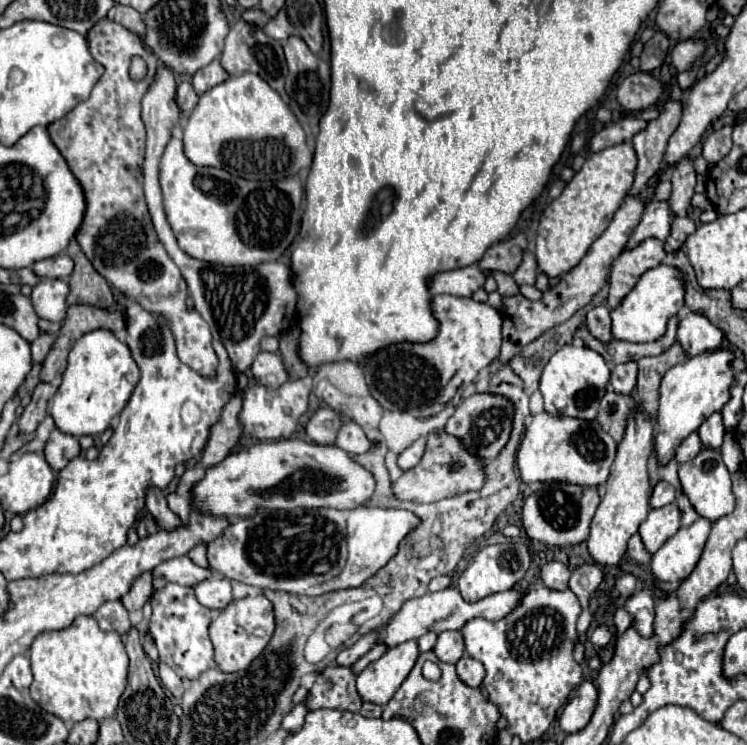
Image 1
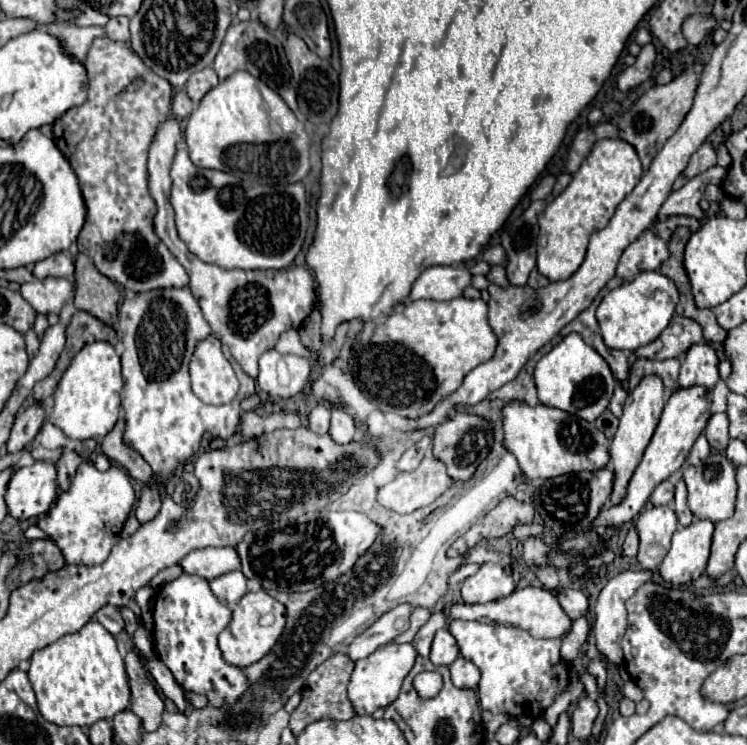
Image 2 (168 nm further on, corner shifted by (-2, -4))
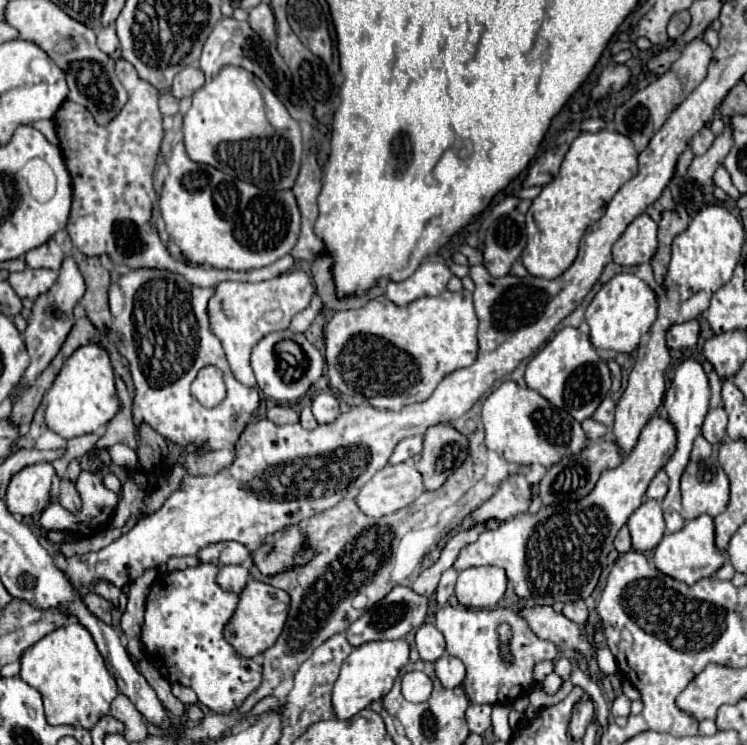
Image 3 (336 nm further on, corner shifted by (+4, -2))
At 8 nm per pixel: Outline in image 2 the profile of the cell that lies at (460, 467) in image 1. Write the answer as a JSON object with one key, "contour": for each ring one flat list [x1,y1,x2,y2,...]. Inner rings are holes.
{"contour":[[426,456,412,472,400,472,392,482,378,490,378,502,398,514,414,512,416,508,432,504,442,492,446,492,454,480,448,480,444,464]]}

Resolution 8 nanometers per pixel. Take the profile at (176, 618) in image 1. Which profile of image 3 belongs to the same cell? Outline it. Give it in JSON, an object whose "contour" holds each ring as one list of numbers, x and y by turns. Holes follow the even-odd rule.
{"contour":[[200,564,166,574,166,590,156,586,146,596,142,642,150,662,168,682,190,686,200,704,224,714,238,708,260,686,262,666,258,660,240,658,222,636,226,620,236,610,238,594,224,592,216,584,216,572,216,566]]}

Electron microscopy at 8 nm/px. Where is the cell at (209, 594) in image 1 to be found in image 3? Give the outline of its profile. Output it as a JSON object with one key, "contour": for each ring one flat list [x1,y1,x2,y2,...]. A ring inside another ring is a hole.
{"contour":[[220,566,218,570,218,586,222,590,230,590,240,594,248,582,248,570,244,566]]}

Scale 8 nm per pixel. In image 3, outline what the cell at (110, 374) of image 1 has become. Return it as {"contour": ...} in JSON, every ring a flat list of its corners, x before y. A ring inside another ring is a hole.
{"contour":[[96,344,80,346,62,366,46,400,46,426,62,438,76,438,102,430,118,412,114,370,104,348]]}

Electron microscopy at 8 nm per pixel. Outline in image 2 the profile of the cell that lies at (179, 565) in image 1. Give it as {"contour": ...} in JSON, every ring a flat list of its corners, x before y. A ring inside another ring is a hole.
{"contour":[[202,548,196,552,190,552,180,566,188,574,204,576,206,580,212,580,216,576,222,576,230,570,240,570,240,556,236,548]]}

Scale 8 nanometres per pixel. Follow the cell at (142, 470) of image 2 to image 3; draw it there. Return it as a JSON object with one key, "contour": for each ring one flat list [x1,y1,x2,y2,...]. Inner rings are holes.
{"contour":[[116,376,116,392,118,392,118,398,120,398,120,410,118,414,108,422,104,434,98,438,96,442,96,448,102,450,102,448,110,448,118,442,130,446,132,450,138,448,138,442,136,442,136,428,132,424,132,400,130,400,130,392,126,390,126,384,122,382,120,376]]}

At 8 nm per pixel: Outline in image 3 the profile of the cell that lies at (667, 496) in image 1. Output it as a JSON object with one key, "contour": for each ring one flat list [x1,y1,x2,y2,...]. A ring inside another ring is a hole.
{"contour":[[660,470,660,472,654,476,654,480,650,482,646,494,648,494,648,498,662,500,662,498,666,496,666,492,668,492,668,476,666,476,664,470]]}

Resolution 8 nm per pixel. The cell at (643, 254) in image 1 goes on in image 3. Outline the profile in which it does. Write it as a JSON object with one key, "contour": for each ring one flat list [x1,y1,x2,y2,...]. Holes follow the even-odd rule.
{"contour":[[648,214,638,216,614,244,614,262,620,266,638,266,650,262,658,250,656,228,658,224]]}

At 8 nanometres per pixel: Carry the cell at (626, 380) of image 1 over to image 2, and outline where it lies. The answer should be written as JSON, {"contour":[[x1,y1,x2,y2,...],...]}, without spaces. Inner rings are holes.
{"contour":[[618,384,616,386,616,390,614,390,614,396,612,396,612,400,610,400,610,412,616,416,616,418,620,418,622,416,622,404,624,404,624,400,626,400,626,390]]}

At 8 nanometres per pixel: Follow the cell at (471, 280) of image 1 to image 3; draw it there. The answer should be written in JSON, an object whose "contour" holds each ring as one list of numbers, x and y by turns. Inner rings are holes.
{"contour":[[422,262,420,268,402,282,390,282,386,298,398,306,406,306,424,296,438,296,446,290,452,270,442,262]]}

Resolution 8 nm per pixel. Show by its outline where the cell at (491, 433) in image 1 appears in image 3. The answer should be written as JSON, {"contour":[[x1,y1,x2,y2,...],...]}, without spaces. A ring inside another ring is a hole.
{"contour":[[436,424,424,434,424,448,414,464,424,478,426,490,436,490,466,460,470,442,452,424]]}

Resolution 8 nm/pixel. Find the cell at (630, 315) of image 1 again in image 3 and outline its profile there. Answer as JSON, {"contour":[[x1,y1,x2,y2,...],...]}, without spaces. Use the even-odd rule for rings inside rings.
{"contour":[[616,274,610,282,602,286,602,290,586,308,586,322,590,326,592,344,596,348,614,352,632,352,640,342,638,338,650,332,656,316,658,316,656,292,636,274]]}

